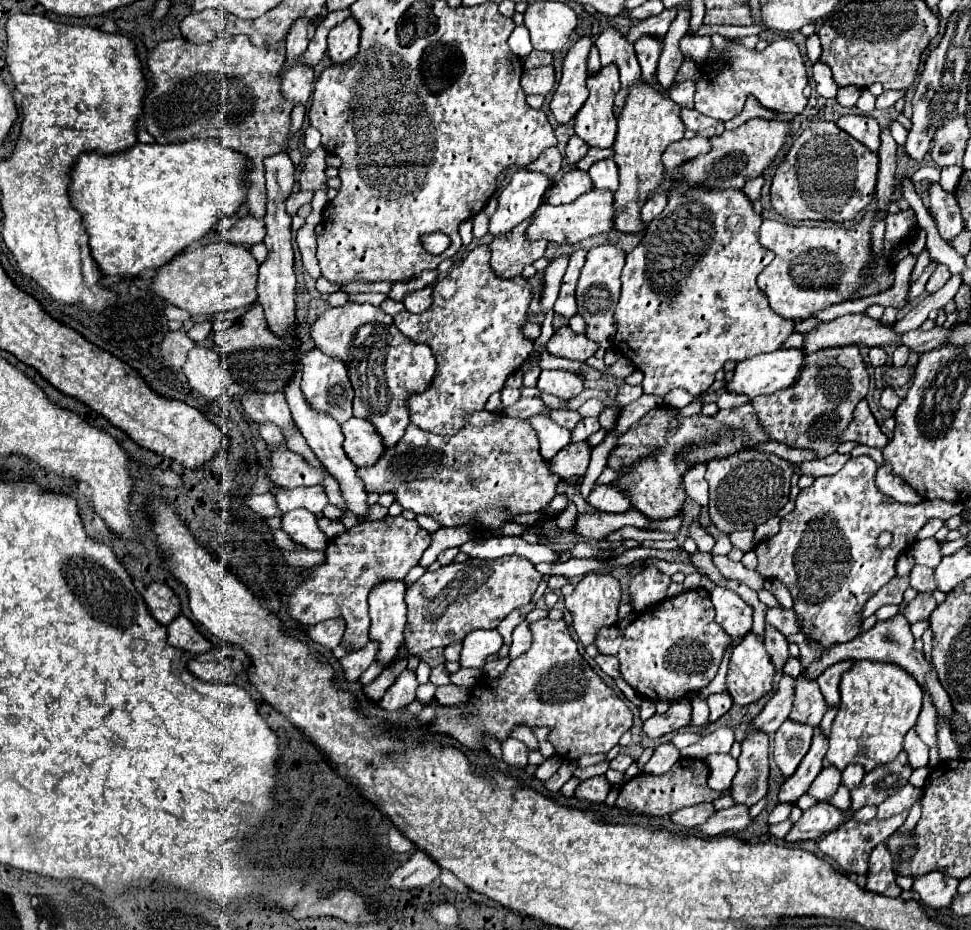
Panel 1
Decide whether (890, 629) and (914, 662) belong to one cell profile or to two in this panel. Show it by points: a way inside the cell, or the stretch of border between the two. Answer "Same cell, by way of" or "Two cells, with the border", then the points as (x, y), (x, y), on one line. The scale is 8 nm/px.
Same cell, by way of (906, 647), (904, 660)

